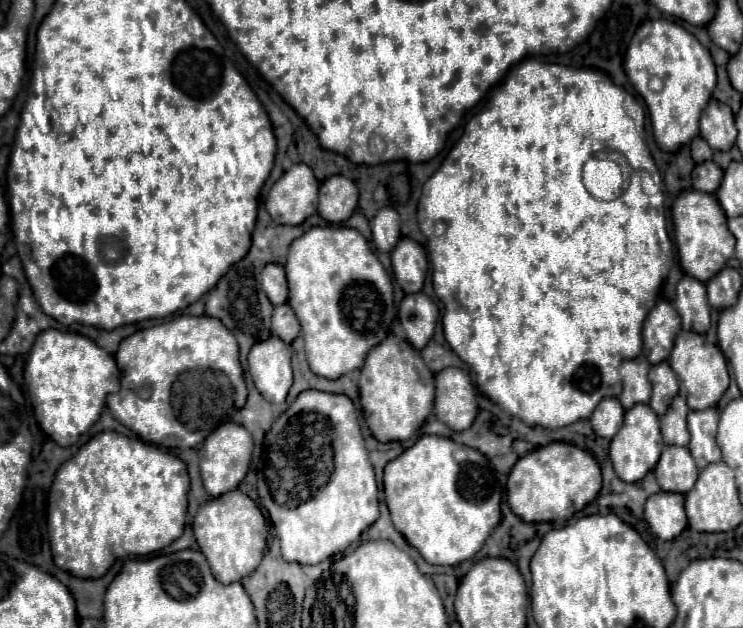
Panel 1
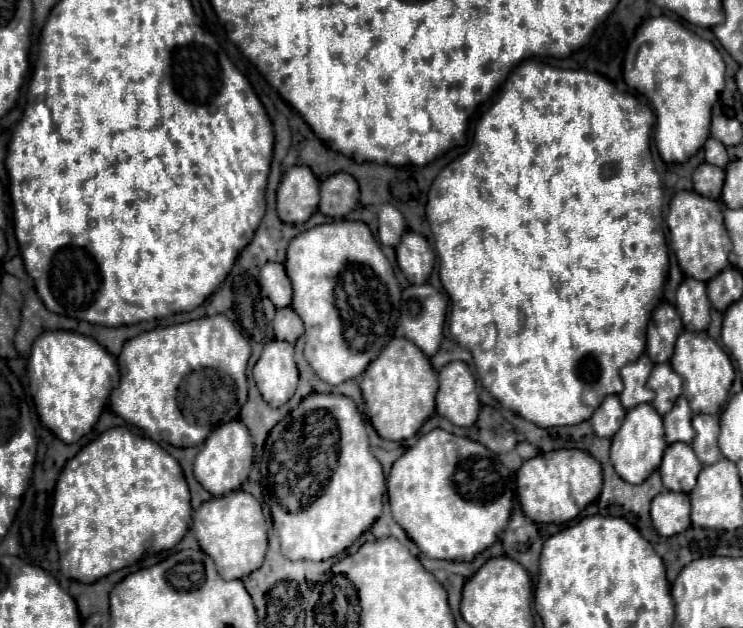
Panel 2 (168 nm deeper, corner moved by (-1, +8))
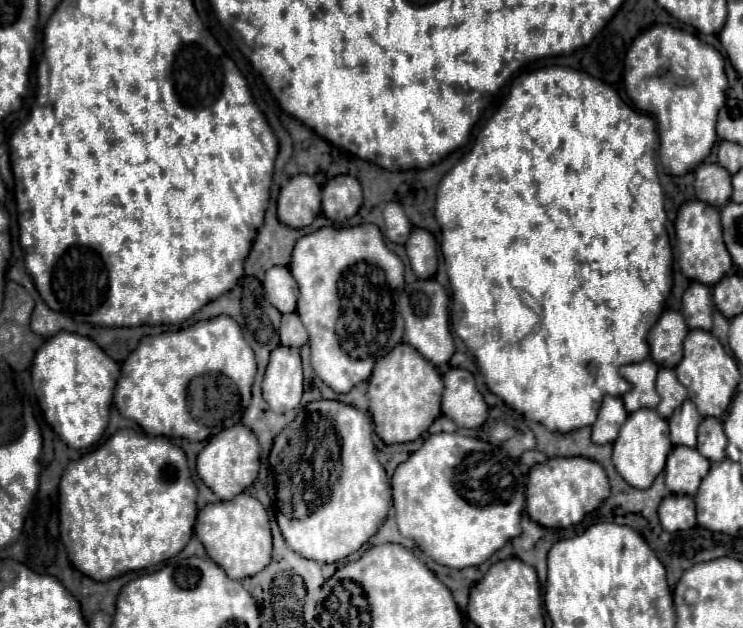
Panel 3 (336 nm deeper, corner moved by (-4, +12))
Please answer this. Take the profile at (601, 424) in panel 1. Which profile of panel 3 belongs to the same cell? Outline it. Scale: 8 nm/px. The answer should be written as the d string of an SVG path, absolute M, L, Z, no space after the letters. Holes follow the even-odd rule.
M606 396L602 408L598 412L598 420L592 424L592 440L594 444L614 442L620 426L624 424L628 412L618 396Z

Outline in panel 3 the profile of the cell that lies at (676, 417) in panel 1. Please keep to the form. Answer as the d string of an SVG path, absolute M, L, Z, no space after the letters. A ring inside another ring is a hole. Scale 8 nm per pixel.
M686 400L682 406L678 406L674 410L674 414L670 416L670 420L668 420L672 444L674 446L690 446L690 448L694 448L696 430L698 430L700 422L702 422L702 416L694 408L694 402Z

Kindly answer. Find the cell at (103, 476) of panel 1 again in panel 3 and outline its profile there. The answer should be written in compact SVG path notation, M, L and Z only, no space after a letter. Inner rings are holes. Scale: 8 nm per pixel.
M132 428L118 430L104 446L70 462L60 480L60 538L70 564L96 582L176 556L193 534L196 512L196 484L190 478L186 454L168 438L152 438Z

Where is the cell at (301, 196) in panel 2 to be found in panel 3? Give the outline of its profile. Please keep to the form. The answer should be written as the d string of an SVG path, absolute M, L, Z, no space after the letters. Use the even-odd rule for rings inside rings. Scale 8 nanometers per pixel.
M296 174L280 190L278 220L290 228L312 224L320 214L320 186L308 174Z

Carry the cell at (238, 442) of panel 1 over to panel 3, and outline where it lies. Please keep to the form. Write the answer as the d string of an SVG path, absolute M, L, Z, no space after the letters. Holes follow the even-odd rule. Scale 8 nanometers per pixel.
M234 424L222 432L218 432L214 438L208 440L204 450L198 454L196 470L202 482L220 498L220 500L232 500L240 492L244 492L258 476L260 468L260 446L250 428L244 424Z

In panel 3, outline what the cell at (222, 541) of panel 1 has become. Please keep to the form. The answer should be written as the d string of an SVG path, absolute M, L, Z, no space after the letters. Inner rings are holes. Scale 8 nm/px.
M242 492L234 500L228 500L228 502L206 504L198 512L194 532L198 540L204 544L206 554L234 580L254 576L262 568L266 568L266 564L270 564L272 534L270 534L268 512L248 492Z

